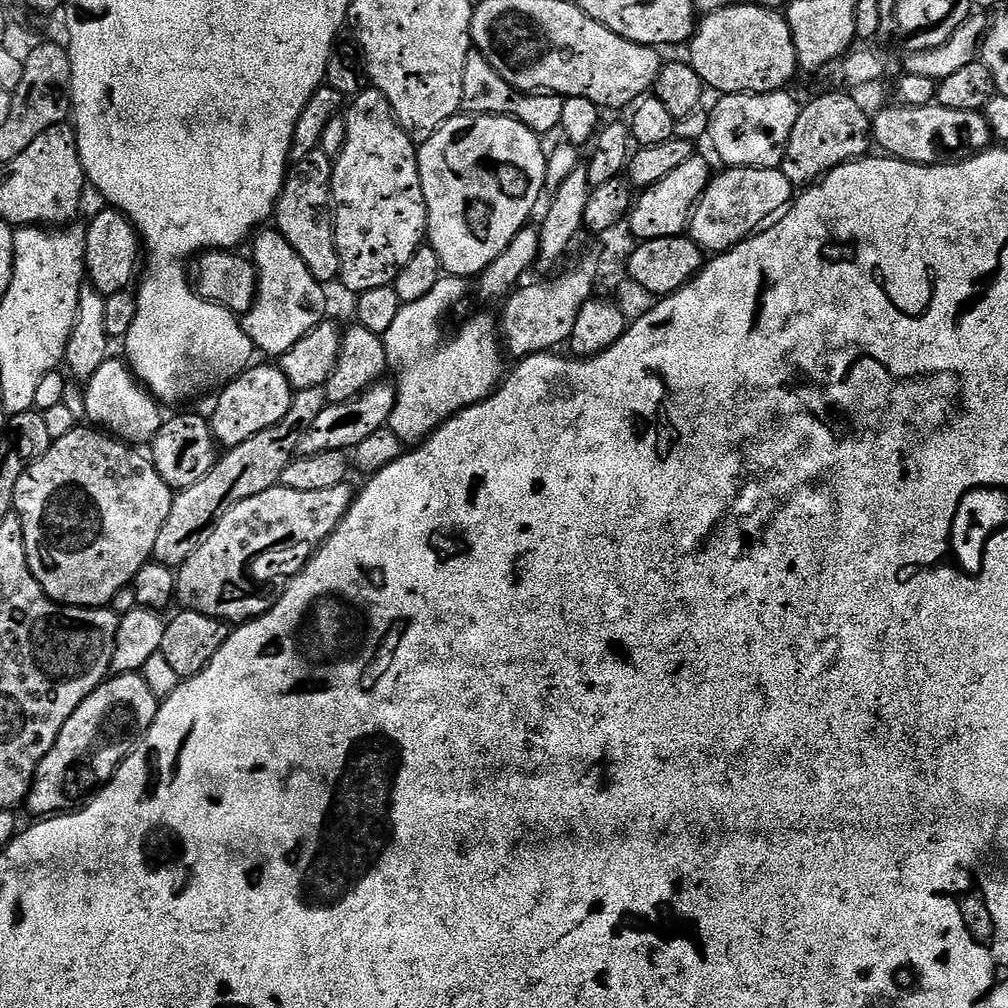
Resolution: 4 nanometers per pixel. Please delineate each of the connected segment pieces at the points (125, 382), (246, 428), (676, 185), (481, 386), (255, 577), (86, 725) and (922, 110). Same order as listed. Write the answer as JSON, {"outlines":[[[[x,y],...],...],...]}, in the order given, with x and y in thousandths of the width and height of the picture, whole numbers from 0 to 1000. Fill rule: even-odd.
{"outlines":[[[[107,355],[99,365],[86,376],[83,405],[90,420],[101,424],[116,436],[133,442],[150,439],[163,421],[162,404],[134,374],[134,370],[124,358]]],[[[273,360],[256,361],[243,365],[234,376],[221,382],[219,393],[214,397],[214,406],[208,409],[208,424],[214,432],[214,439],[223,445],[234,444],[252,435],[252,431],[278,421],[290,402],[292,386],[282,366]]],[[[694,153],[687,154],[684,159],[677,161],[673,169],[661,173],[657,181],[638,188],[630,199],[625,211],[625,223],[632,239],[648,238],[649,236],[661,236],[662,234],[678,234],[684,229],[687,216],[687,207],[698,194],[702,187],[702,180],[708,174],[707,168],[702,168],[700,160]]],[[[438,273],[437,278],[423,292],[423,296],[415,296],[398,301],[395,308],[395,315],[379,331],[381,346],[386,358],[397,357],[398,373],[397,381],[393,386],[393,402],[387,411],[384,424],[398,437],[401,442],[412,442],[425,436],[433,426],[439,423],[448,413],[453,413],[459,405],[465,405],[471,401],[477,401],[482,394],[487,393],[497,380],[501,372],[500,353],[501,346],[498,344],[498,333],[494,328],[494,317],[488,313],[472,313],[461,325],[456,325],[452,333],[443,337],[440,334],[440,316],[444,313],[447,306],[452,306],[460,298],[464,290],[465,279],[458,274]]],[[[342,478],[327,482],[327,486],[292,486],[275,482],[236,498],[236,502],[232,502],[215,518],[196,547],[179,561],[175,572],[175,591],[183,598],[180,600],[223,617],[245,617],[263,611],[274,600],[274,592],[282,586],[283,578],[304,563],[310,549],[339,518],[351,495],[351,484],[349,488],[347,481]]],[[[121,667],[97,680],[88,690],[69,708],[65,720],[61,724],[56,739],[42,752],[42,756],[36,765],[36,773],[32,779],[32,785],[28,788],[26,802],[33,806],[33,811],[47,812],[59,810],[64,806],[76,805],[84,796],[91,793],[103,779],[108,778],[111,769],[119,762],[119,758],[131,746],[133,735],[131,725],[135,722],[135,714],[131,706],[143,706],[154,703],[157,698],[157,690],[143,680],[142,670],[139,667]]],[[[893,101],[888,105],[890,107],[877,107],[864,116],[868,146],[884,158],[918,165],[946,163],[976,151],[985,142],[984,124],[975,110],[942,109],[931,101],[915,105]]]]}

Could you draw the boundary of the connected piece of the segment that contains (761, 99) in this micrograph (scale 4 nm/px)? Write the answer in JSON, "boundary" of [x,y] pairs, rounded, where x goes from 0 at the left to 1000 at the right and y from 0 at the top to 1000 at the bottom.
{"boundary":[[[783,90],[715,94],[704,109],[702,139],[721,166],[768,168],[777,164],[784,133],[792,119],[795,102]]]}

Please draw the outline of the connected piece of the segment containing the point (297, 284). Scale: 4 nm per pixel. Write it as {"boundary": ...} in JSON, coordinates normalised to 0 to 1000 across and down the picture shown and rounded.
{"boundary":[[[269,228],[270,230],[259,229],[253,235],[254,243],[248,249],[249,257],[254,263],[257,272],[257,284],[248,309],[241,314],[240,320],[242,330],[246,332],[255,346],[267,349],[270,355],[277,355],[283,349],[287,349],[305,329],[312,327],[322,316],[321,309],[325,306],[325,294],[321,291],[322,283],[312,276],[312,272],[304,264],[302,257],[284,240],[284,236],[278,229]]]}

